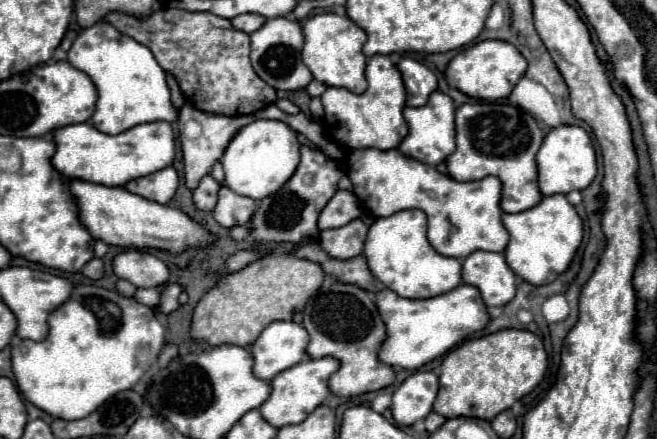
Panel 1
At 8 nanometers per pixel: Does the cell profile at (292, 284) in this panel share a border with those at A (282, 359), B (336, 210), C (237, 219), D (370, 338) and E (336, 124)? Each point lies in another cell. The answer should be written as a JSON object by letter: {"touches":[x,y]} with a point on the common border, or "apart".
{"A":{"touches":[267,326]},"B":"apart","C":"apart","D":{"touches":[310,297]},"E":"apart"}

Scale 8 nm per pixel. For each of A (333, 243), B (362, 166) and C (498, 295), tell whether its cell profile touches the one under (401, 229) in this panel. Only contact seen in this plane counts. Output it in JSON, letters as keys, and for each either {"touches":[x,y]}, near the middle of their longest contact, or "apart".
{"A":{"touches":[365,240]},"B":{"touches":[426,230]},"C":{"touches":[461,272]}}

